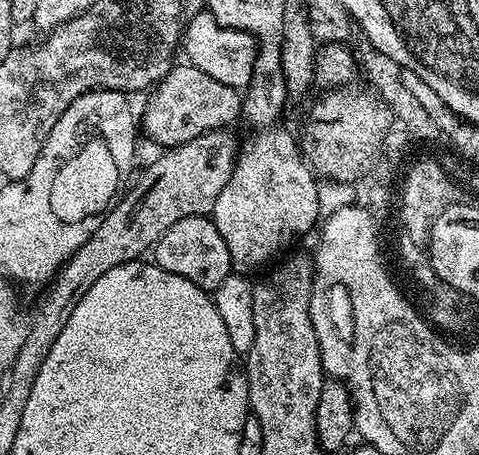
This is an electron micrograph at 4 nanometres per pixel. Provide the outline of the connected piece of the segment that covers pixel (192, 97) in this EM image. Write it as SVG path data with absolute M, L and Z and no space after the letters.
M190 64L174 65L173 70L156 86L148 91L149 99L145 102L145 111L140 111L139 126L153 142L158 142L161 148L187 144L187 140L193 140L195 136L210 134L213 130L232 127L232 122L242 117L242 95L235 87L228 87L218 80L212 79L206 72Z

